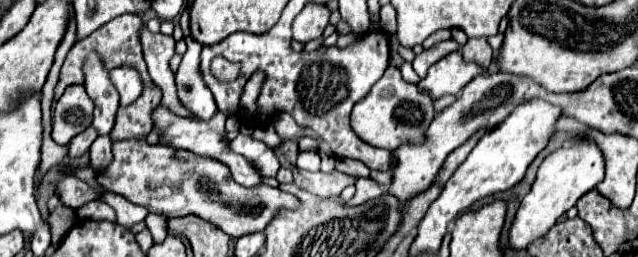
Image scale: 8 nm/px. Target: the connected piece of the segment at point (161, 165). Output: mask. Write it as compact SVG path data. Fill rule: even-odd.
M145 137L113 143L113 161L105 171L97 173L97 183L99 187L89 187L81 179L63 177L55 183L55 195L61 199L63 207L77 211L85 203L99 199L99 191L111 191L129 199L135 205L147 207L151 213L157 215L197 215L203 221L217 225L233 239L247 233L263 231L279 209L293 209L299 203L289 193L267 185L251 189L241 187L233 181L231 171L225 165L219 165L217 161L211 161L207 157L197 157L169 143L149 145Z

